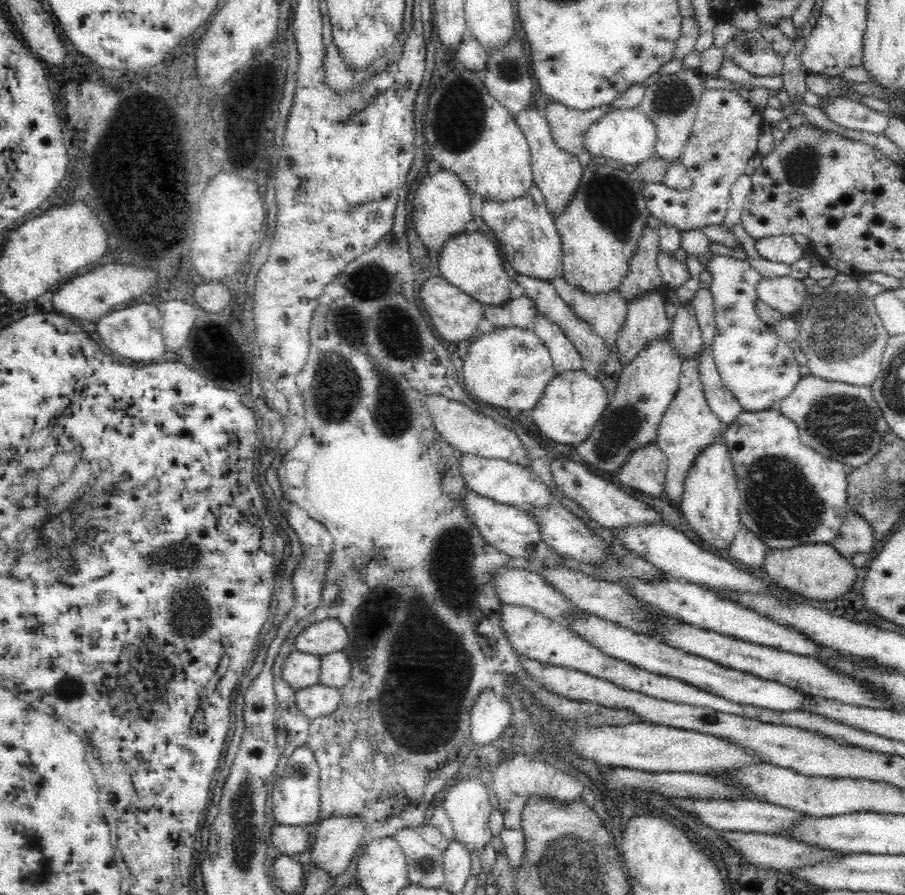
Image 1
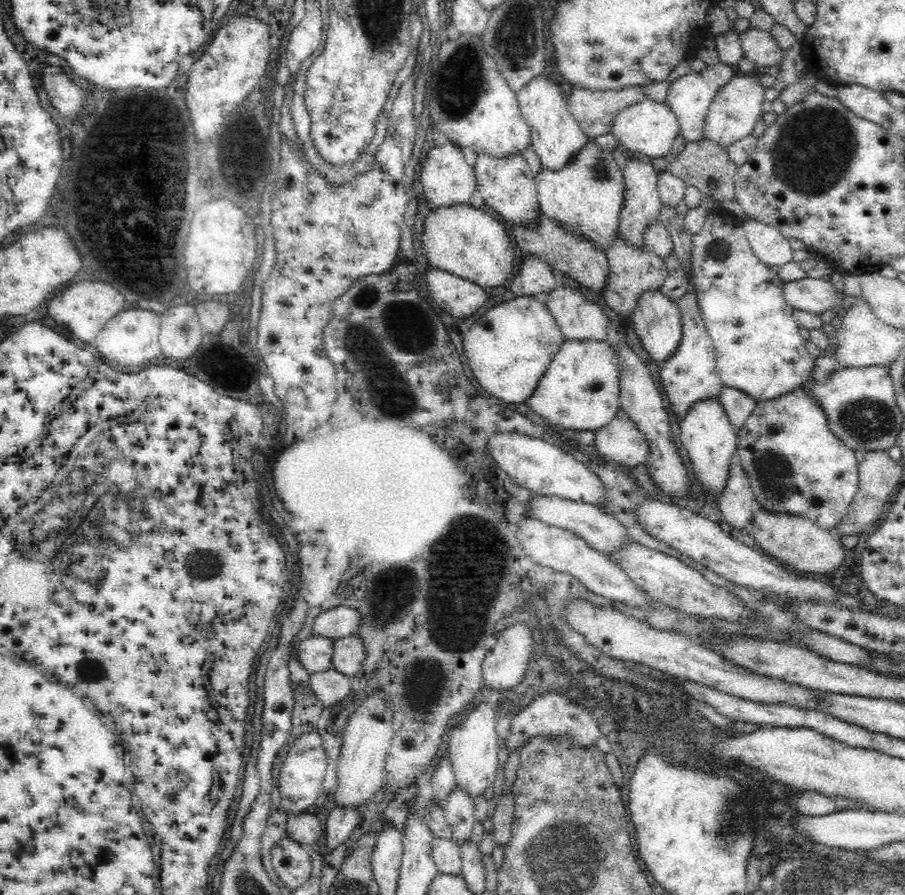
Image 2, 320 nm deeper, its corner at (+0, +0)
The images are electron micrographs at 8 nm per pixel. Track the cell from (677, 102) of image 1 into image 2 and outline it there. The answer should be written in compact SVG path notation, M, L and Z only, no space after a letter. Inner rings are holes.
M717 63L714 66L707 66L700 72L690 70L680 78L670 82L663 103L676 115L680 136L687 143L696 142L703 138L703 126L708 108L719 88L732 77L732 65Z

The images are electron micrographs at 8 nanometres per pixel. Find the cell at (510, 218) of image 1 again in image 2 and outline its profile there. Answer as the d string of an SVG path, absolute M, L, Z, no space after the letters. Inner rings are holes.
M478 154L473 167L478 192L484 199L483 204L486 204L494 214L498 214L500 220L504 220L510 226L521 226L526 230L536 230L536 226L540 226L542 212L535 185L535 176L521 154L514 156L514 158L506 158L506 160Z

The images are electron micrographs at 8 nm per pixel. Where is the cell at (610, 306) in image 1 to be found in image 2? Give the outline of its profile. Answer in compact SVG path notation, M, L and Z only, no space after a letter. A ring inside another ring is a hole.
M541 213L540 226L536 226L536 230L526 230L521 226L511 226L510 229L524 256L541 260L552 270L558 270L564 278L572 280L573 286L584 288L584 290L592 292L594 296L602 298L608 278L610 278L610 265L608 265L605 253L602 250L596 250L591 244L581 240L579 236L573 236L555 224L556 222L550 222Z

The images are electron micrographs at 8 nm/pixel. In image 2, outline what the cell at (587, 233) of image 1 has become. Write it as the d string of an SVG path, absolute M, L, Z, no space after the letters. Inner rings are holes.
M590 139L566 168L558 170L558 172L542 168L535 176L535 185L543 216L550 222L556 222L555 225L563 228L565 232L569 232L573 236L579 236L581 240L585 240L587 244L591 244L596 250L602 250L604 253L606 250L610 250L616 236L619 236L619 221L627 185L624 173L616 157L611 156L609 151L602 151Z

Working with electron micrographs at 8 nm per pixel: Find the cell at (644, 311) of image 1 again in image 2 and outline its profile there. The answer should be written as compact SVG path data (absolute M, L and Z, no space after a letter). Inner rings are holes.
M616 236L614 244L610 246L610 250L605 251L608 265L610 265L610 278L604 290L604 300L606 306L620 318L626 320L634 314L634 308L638 304L638 298L642 297L644 292L656 292L661 290L664 280L668 278L669 270L663 259L658 258L650 248L634 248L628 246L620 236Z

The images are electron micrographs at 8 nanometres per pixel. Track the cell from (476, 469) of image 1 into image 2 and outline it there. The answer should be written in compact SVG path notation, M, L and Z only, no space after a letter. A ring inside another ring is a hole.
M531 494L532 496L528 496L528 500L526 500L528 517L534 517L550 526L558 526L568 530L601 553L609 553L612 549L619 547L622 541L628 540L626 529L609 514L602 511L598 505L582 501L581 499L564 498L556 494Z

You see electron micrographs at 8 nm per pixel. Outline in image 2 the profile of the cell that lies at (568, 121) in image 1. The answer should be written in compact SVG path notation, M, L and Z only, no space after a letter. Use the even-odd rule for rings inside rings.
M642 86L605 92L590 92L585 88L574 87L564 97L569 113L580 130L592 140L611 131L615 114L645 99Z

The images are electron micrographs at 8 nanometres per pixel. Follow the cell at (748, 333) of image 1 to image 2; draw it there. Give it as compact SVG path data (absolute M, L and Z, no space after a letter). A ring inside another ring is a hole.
M724 209L718 214L709 213L701 231L692 234L691 286L697 294L700 312L713 342L717 374L723 387L736 388L757 402L775 400L794 393L813 378L814 360L806 350L805 340L798 333L800 325L794 317L794 309L782 298L782 285L783 280L775 269L760 262L753 253L742 225L738 224L732 213ZM708 244L720 244L720 248L726 252L706 258L704 252Z

